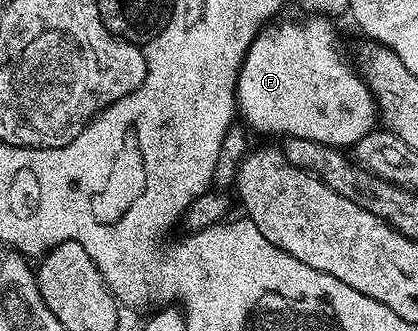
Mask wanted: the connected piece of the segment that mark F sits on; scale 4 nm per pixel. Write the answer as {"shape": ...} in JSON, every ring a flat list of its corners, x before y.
{"shape":[[323,17,308,20,308,23,268,26,251,40,239,71,239,82,235,84,238,114,243,114,242,122,252,132,264,131,267,135,280,137,295,136,338,147,354,146,372,130,372,121,375,121,374,99,362,78,339,60,335,52,335,39,327,24,330,22]]}

